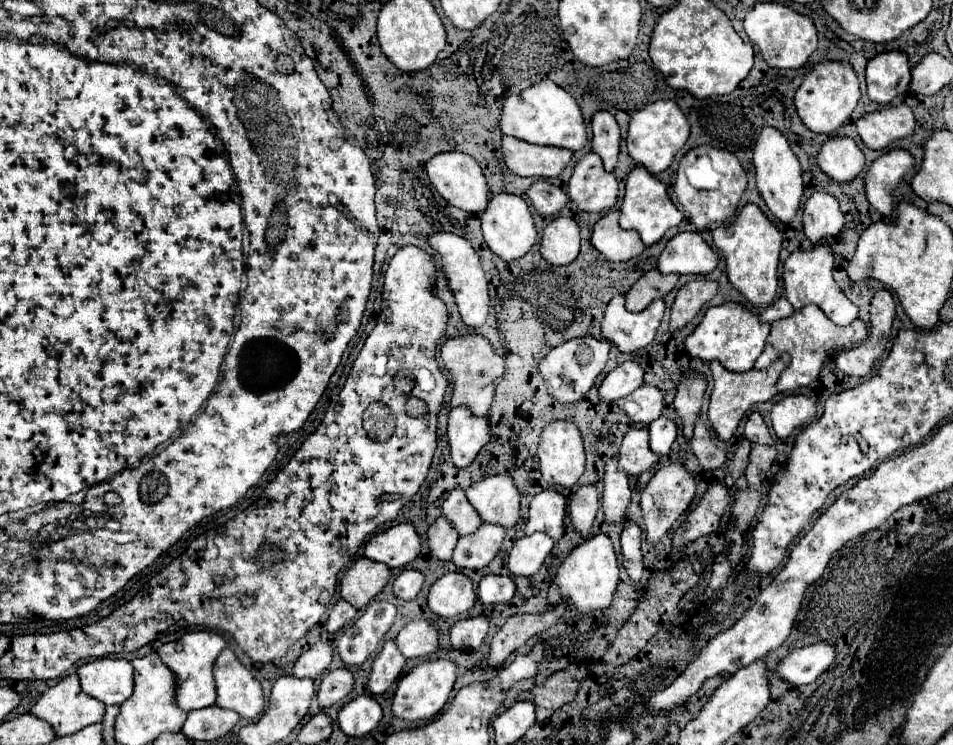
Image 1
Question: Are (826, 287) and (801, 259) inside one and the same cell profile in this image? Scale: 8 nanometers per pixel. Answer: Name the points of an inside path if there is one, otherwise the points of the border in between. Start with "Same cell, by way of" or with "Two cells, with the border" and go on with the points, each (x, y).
Same cell, by way of (824, 280)

